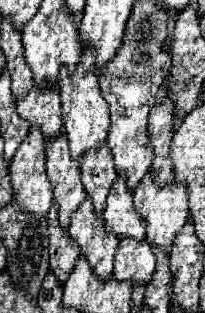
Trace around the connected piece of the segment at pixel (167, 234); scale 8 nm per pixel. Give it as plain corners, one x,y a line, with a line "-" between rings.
145,174
143,180
139,182
139,186
133,192
133,202
135,202
135,210
139,212
139,216
143,216
143,220
147,222
147,242
169,254
171,248
173,248
175,236
183,230
183,226
187,224
187,218
189,218
185,186
167,184
165,188
157,188
151,182
151,176

